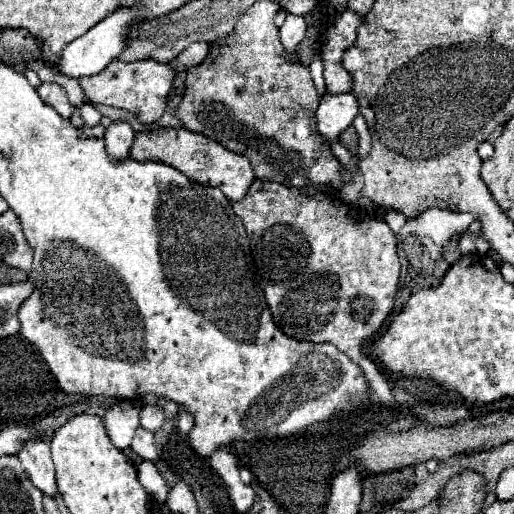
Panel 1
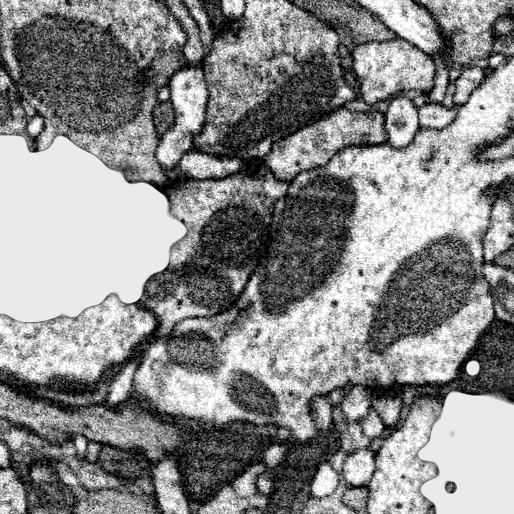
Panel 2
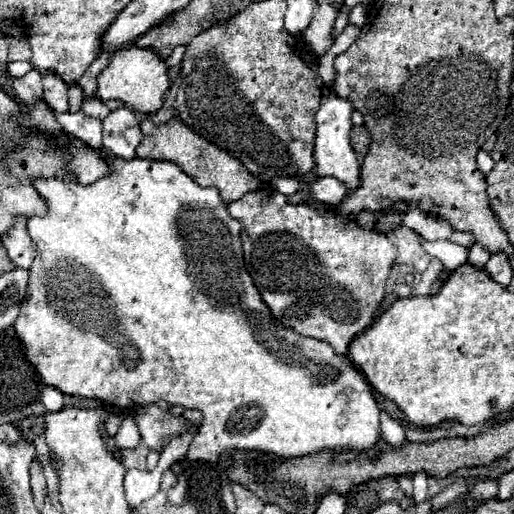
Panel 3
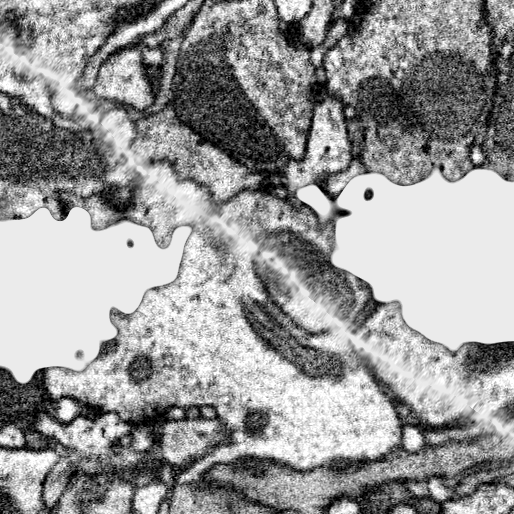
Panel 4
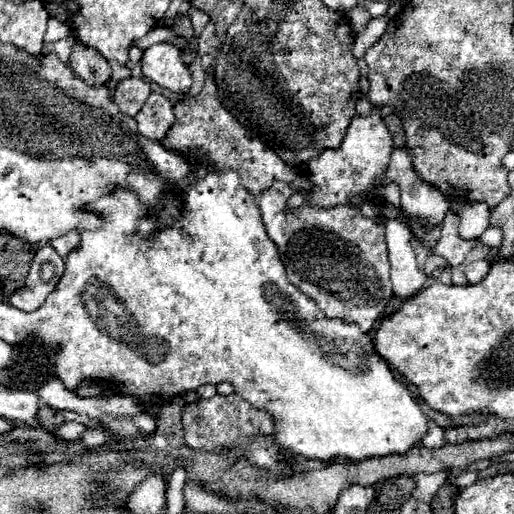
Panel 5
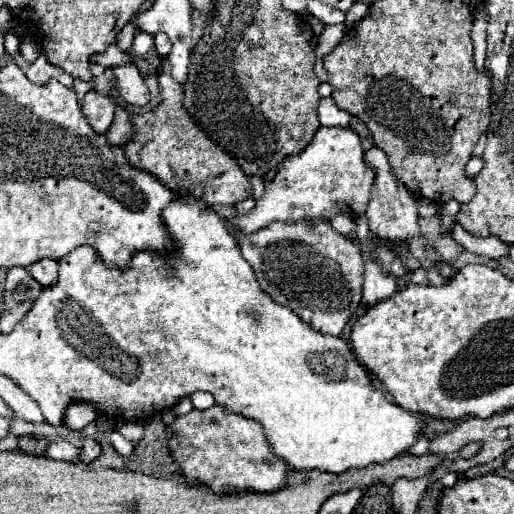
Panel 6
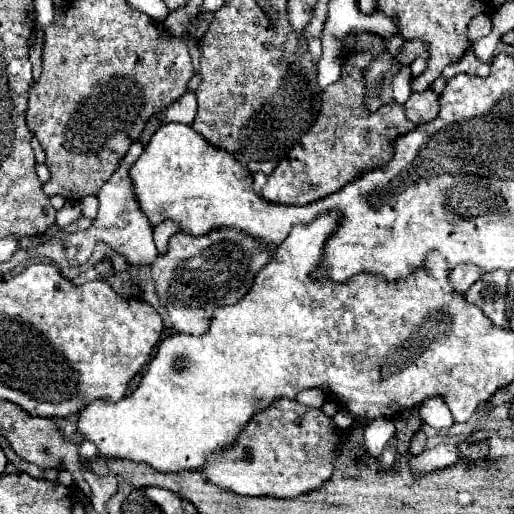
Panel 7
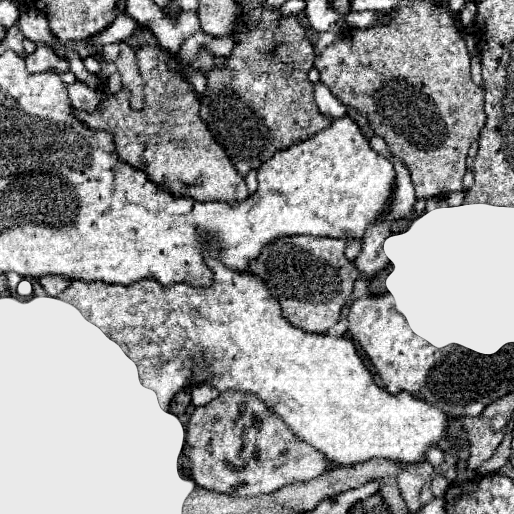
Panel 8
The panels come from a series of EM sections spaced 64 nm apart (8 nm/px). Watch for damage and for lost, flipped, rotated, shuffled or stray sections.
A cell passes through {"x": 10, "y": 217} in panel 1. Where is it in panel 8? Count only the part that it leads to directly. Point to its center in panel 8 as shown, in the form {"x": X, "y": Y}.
{"x": 54, "y": 287}

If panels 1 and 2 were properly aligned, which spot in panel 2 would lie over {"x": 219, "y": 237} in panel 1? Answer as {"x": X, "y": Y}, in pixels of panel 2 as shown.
{"x": 298, "y": 218}

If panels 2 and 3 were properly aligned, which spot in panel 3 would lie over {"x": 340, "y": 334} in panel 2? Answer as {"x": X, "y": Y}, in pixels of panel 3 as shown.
{"x": 168, "y": 350}

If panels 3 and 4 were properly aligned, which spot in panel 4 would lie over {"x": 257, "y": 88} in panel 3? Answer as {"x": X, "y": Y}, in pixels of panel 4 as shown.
{"x": 251, "y": 84}

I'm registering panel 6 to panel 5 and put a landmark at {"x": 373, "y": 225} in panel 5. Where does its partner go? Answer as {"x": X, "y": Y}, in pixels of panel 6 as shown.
{"x": 343, "y": 233}

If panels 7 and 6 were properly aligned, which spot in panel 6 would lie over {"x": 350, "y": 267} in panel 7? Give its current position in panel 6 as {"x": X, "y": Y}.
{"x": 163, "y": 267}

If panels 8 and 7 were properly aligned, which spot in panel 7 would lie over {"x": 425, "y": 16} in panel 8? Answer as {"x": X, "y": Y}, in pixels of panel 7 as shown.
{"x": 88, "y": 16}

